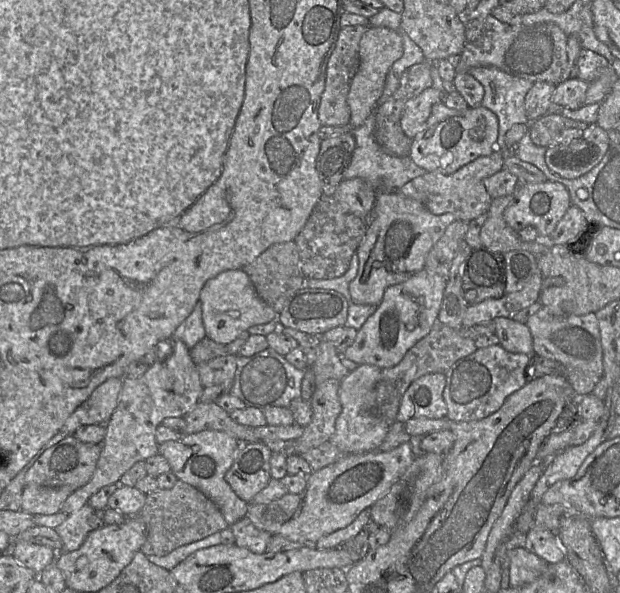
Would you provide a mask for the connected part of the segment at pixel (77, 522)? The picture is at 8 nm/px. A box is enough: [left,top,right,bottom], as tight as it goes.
[55,503,94,552]

